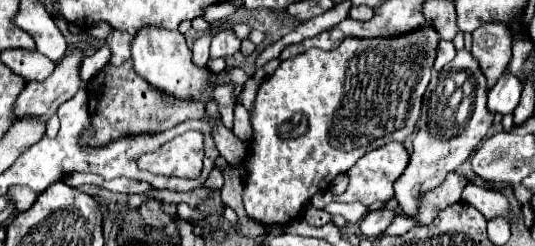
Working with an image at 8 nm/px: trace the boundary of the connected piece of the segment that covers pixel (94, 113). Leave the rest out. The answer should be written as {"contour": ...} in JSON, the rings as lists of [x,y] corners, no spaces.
{"contour":[[[130,58],[122,66],[104,66],[90,82],[88,82],[88,98],[90,98],[90,118],[92,130],[86,132],[86,142],[92,146],[104,146],[114,138],[122,138],[122,134],[138,134],[142,130],[168,130],[172,126],[182,124],[184,120],[206,120],[206,104],[196,100],[178,100],[172,96],[154,90],[146,80],[142,80],[134,68]]]}

